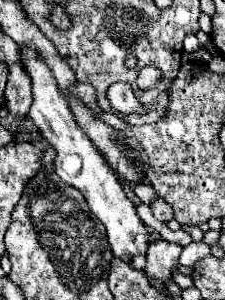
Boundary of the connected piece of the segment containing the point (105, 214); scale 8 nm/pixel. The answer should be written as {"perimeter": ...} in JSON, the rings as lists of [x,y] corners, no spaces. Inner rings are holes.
{"perimeter":[[[20,48],[20,52],[22,52],[22,64],[28,70],[28,74],[32,76],[34,102],[30,106],[28,118],[38,126],[42,136],[58,152],[56,162],[54,162],[54,172],[62,178],[62,182],[66,182],[66,184],[70,184],[70,186],[74,186],[76,190],[82,192],[82,196],[88,202],[90,212],[94,212],[94,216],[106,226],[108,244],[110,244],[114,256],[120,258],[120,260],[126,260],[132,268],[144,270],[146,248],[150,246],[150,232],[148,232],[146,224],[140,220],[140,216],[136,212],[136,206],[132,204],[132,200],[128,200],[128,196],[124,194],[118,178],[106,166],[104,158],[98,156],[94,144],[78,128],[66,100],[58,92],[58,86],[54,82],[54,76],[50,74],[48,66],[36,58],[32,48]]]}

